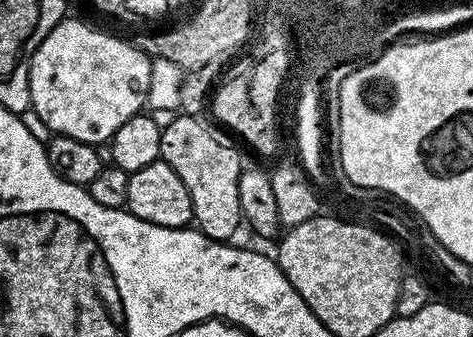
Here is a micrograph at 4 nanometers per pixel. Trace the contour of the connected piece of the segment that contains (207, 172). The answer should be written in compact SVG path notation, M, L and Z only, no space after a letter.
M177 114L160 133L160 159L182 177L186 193L190 193L192 217L201 233L211 239L231 240L232 234L242 227L239 205L239 179L242 172L240 155L231 143L204 124L203 118L195 115Z

